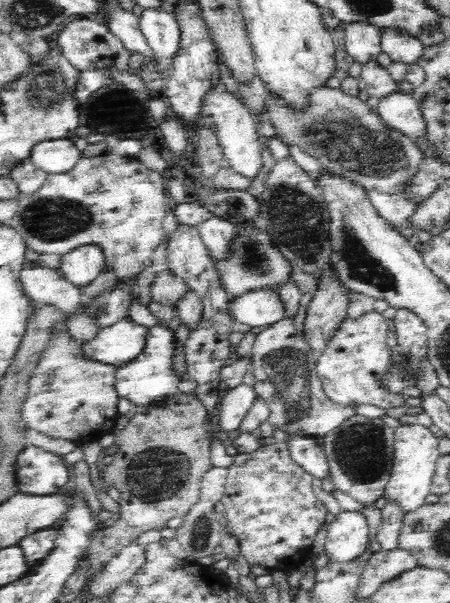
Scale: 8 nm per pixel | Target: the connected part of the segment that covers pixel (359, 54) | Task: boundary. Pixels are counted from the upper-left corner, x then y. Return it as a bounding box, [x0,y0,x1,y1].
[342,22,382,65]

